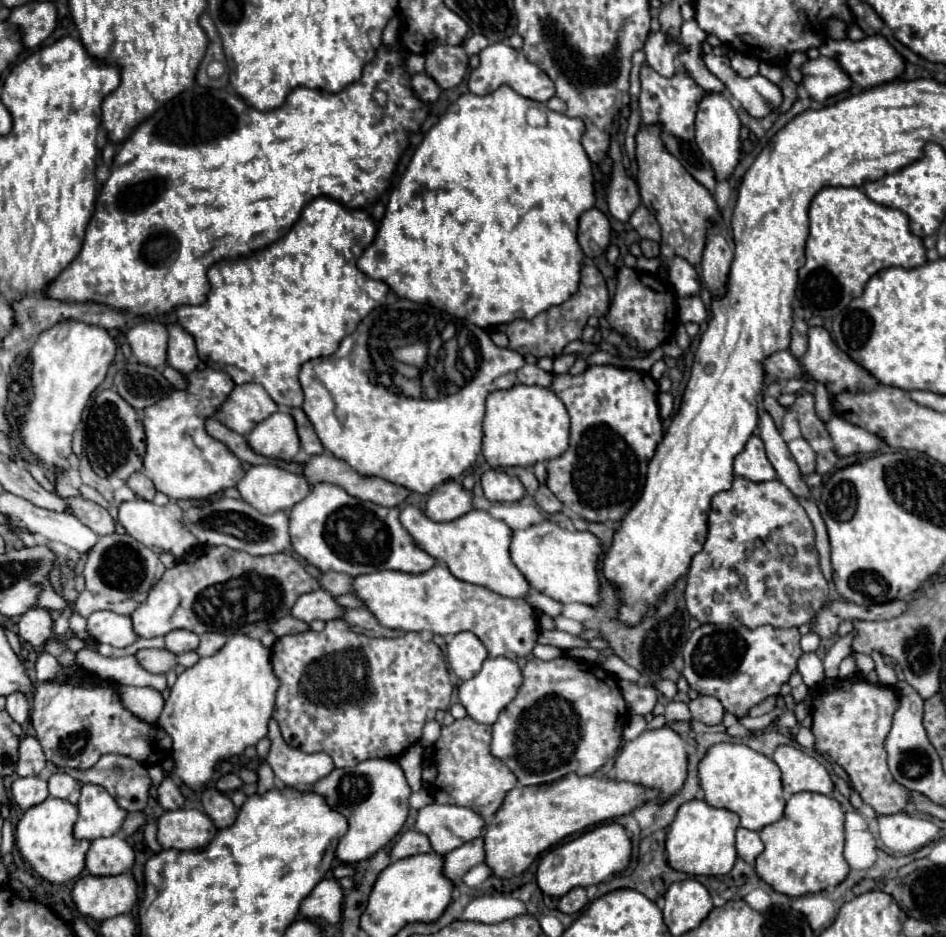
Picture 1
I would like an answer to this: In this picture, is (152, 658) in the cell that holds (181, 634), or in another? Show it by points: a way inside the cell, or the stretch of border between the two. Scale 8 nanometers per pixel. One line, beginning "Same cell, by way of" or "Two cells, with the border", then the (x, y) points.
Two cells, with the border (165, 648), (168, 651), (172, 651), (172, 653), (175, 653), (176, 655), (181, 655), (182, 653), (187, 653), (188, 651), (196, 650)

